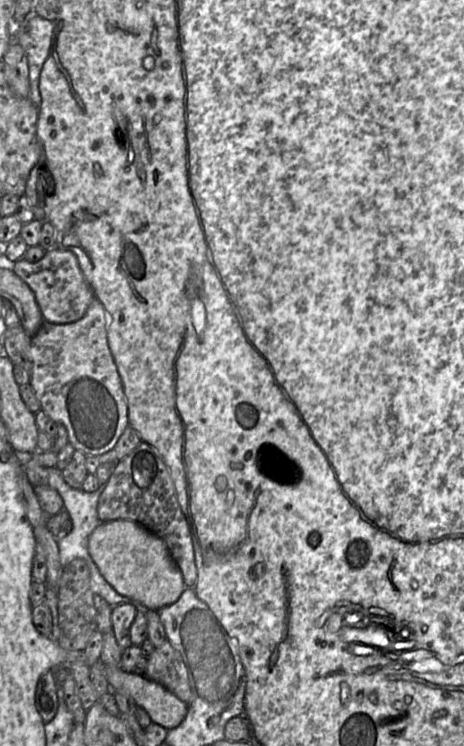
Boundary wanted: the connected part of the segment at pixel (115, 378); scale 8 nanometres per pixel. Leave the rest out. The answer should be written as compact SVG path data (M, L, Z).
M95 298L78 321L67 324L44 321L38 332L31 337L30 360L29 382L41 410L66 428L68 443L86 456L100 456L114 449L129 426L128 404L124 383L109 344L108 315L100 299Z

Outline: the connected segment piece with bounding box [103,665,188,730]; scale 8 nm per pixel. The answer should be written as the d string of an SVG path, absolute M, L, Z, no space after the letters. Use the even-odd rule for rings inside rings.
M103 665L103 670L111 690L132 697L149 714L152 722L170 730L185 719L188 704L161 684L144 675L126 672L121 667Z

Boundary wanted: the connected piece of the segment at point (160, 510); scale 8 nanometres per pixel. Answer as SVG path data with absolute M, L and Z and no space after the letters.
M141 441L132 452L115 463L99 497L97 512L100 522L131 520L160 537L181 571L186 588L194 588L197 568L189 525L178 503L168 467L154 447Z

